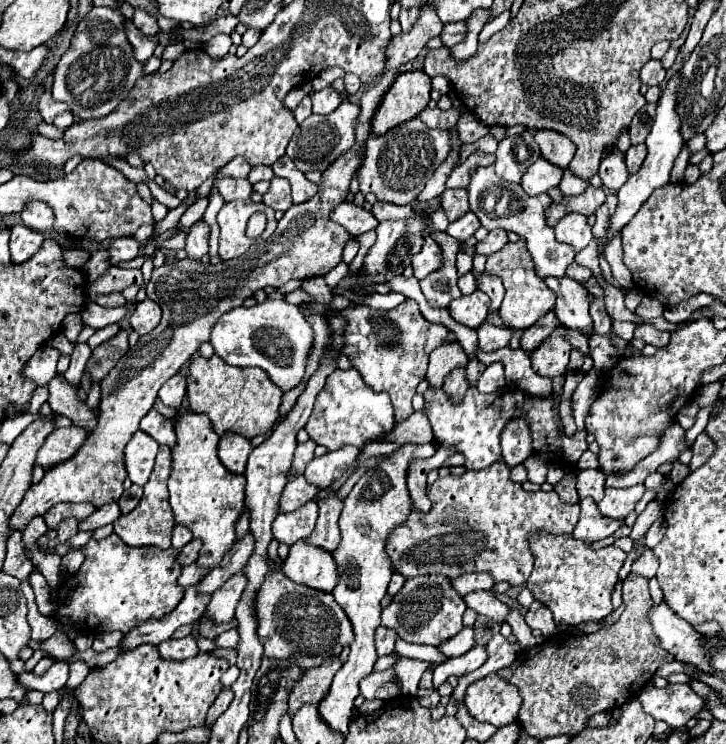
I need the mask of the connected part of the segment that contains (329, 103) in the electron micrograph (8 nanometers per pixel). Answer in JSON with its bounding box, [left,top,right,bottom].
[311,86,343,114]

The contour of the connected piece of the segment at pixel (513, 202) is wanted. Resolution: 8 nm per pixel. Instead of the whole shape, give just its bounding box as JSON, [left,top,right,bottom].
[469,164,575,278]

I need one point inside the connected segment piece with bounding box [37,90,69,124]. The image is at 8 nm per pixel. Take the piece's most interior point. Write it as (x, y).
(48, 108)

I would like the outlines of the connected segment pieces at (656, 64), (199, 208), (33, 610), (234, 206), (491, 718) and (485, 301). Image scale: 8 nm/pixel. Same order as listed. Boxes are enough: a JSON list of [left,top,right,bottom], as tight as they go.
[[641,60,665,86],[181,198,207,228],[20,581,57,641],[217,198,277,260],[465,672,521,728],[449,290,489,328]]

